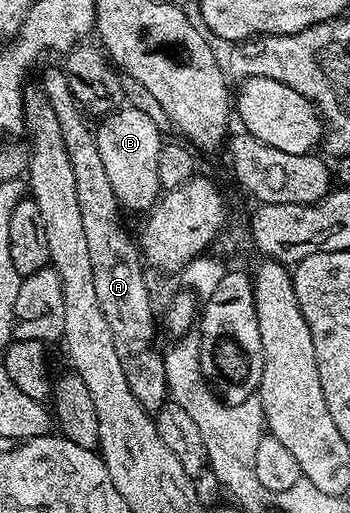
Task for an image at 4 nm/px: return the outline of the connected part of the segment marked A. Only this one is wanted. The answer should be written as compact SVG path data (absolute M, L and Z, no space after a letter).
M48 67L42 75L40 88L53 106L61 126L63 144L74 172L75 189L78 192L79 209L82 214L82 229L89 248L90 265L93 268L94 289L102 315L110 328L115 351L123 361L130 391L139 404L149 413L155 413L168 399L167 366L165 358L152 350L154 341L154 313L144 277L144 265L139 248L128 237L120 221L121 208L113 186L106 175L105 165L98 154L96 136L86 125L85 116L70 91L69 81L63 68Z

